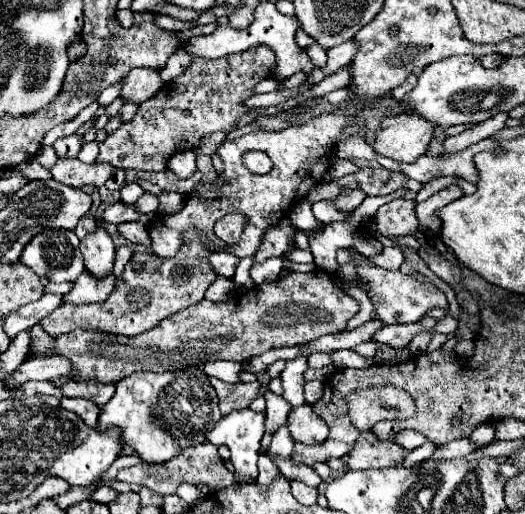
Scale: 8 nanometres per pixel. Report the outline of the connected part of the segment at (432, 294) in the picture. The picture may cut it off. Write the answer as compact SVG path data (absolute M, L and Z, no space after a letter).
M356 256L354 266L358 268L358 274L370 284L368 288L368 298L374 304L374 314L378 320L382 320L384 324L412 324L418 322L428 310L432 308L446 308L446 296L444 292L440 292L438 288L434 288L430 284L428 278L422 278L422 282L410 278L404 272L392 272L392 270L384 270L384 268L376 268L368 262L366 256Z

